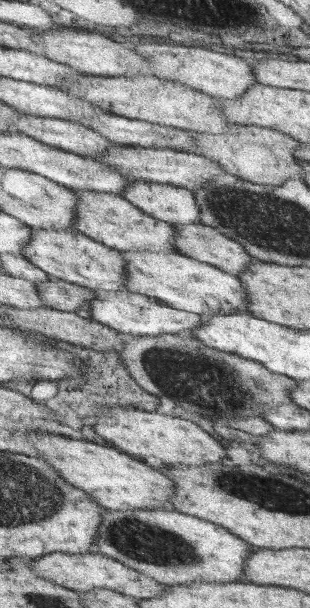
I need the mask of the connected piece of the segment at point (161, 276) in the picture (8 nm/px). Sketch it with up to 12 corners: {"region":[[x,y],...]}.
{"region":[[123,251],[126,289],[205,317],[249,308],[235,275],[183,253]]}

